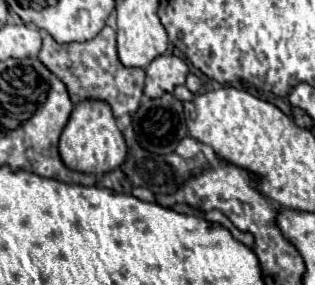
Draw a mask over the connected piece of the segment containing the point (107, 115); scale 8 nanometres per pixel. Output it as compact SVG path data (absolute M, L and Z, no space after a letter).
M82 101L74 105L74 111L60 135L60 157L68 169L82 171L82 173L110 173L122 165L126 159L126 143L116 127L112 109L104 101Z

